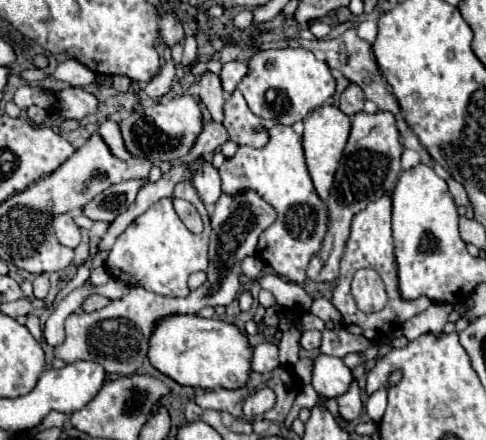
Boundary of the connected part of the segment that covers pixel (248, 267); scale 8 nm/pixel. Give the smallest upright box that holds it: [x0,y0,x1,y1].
[241,257,265,279]

